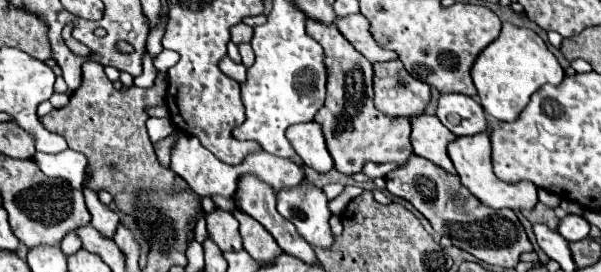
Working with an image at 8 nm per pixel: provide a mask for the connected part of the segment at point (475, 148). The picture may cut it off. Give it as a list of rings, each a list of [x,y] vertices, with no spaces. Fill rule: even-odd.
[[[478,133],[474,137],[458,137],[456,141],[450,143],[448,147],[448,155],[458,171],[458,177],[462,181],[462,185],[486,207],[492,209],[512,209],[512,211],[524,211],[524,209],[534,209],[538,203],[538,187],[534,187],[534,183],[530,181],[522,181],[522,183],[504,183],[500,181],[494,171],[492,171],[492,147],[490,147],[490,137],[488,133]]]

